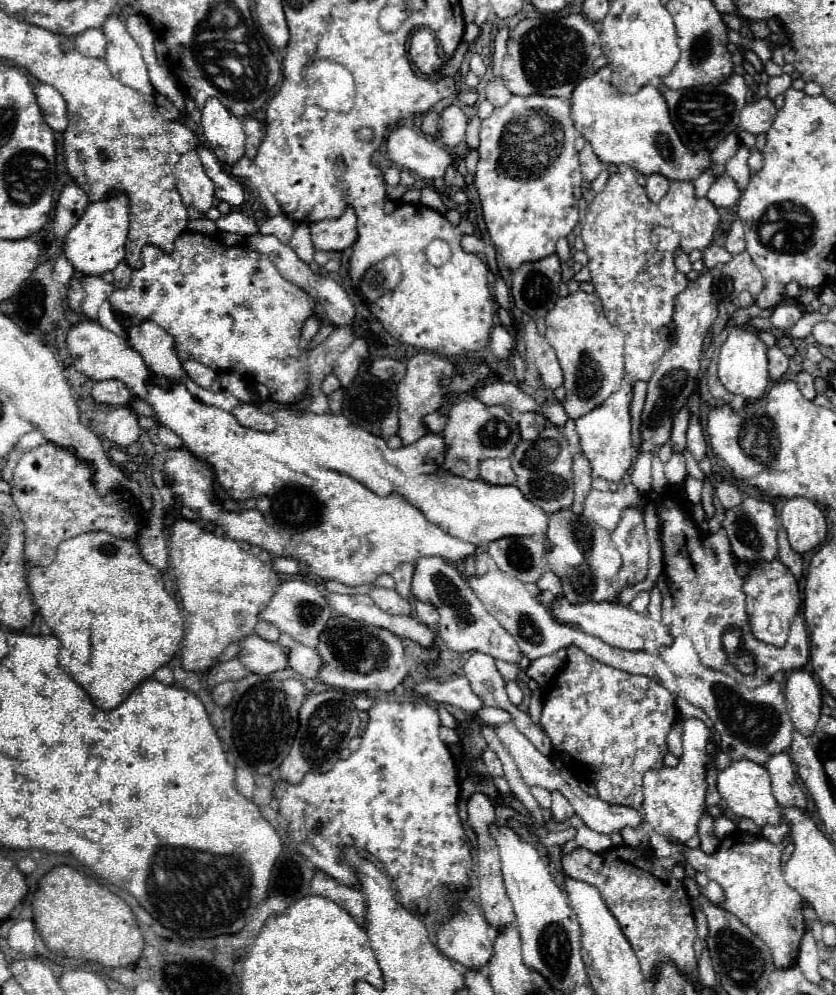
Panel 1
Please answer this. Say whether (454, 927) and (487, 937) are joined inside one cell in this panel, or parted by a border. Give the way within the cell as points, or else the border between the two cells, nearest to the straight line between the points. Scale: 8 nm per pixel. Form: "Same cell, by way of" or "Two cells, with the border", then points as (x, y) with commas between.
Same cell, by way of (470, 929)

